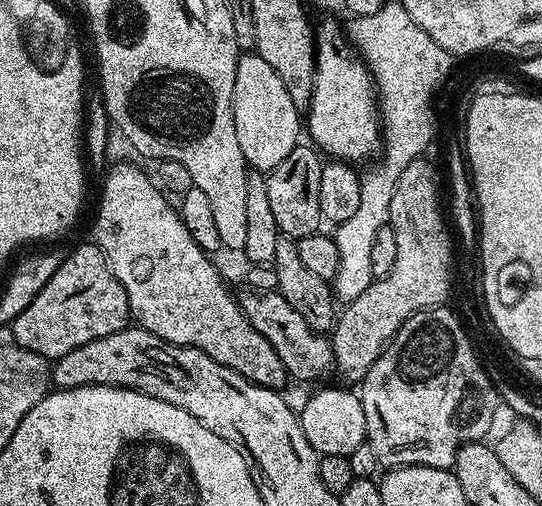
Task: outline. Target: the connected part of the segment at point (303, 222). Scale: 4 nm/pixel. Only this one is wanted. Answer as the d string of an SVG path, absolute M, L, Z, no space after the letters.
M300 145L266 176L269 209L273 209L273 217L280 232L290 239L298 241L301 237L309 237L320 230L321 173L324 164L320 152L314 146Z

